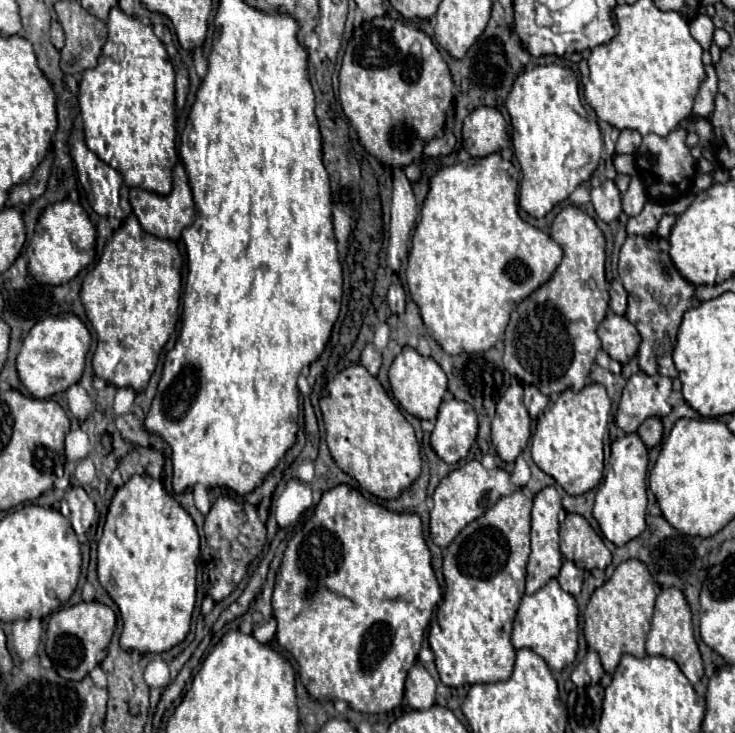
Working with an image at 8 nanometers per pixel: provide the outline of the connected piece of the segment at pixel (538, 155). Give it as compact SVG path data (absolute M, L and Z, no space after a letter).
M549 64L535 66L533 70L523 70L517 74L515 84L507 98L507 110L511 114L512 144L514 154L521 164L521 188L519 188L519 206L535 218L543 218L555 204L569 198L569 194L583 182L591 178L604 151L602 133L595 120L591 120L581 104L579 83L573 70Z

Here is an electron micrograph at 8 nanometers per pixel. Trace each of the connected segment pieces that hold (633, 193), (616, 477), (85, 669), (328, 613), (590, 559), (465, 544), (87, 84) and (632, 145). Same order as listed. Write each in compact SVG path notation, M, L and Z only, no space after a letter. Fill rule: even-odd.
M637 174L631 176L629 190L623 194L623 212L627 216L637 216L647 200L649 200L649 196L647 196L645 184L641 182L641 178Z
M633 432L633 434L625 434L623 438L617 438L613 444L611 444L611 460L609 463L605 465L604 460L604 477L603 484L601 484L601 488L599 488L599 492L597 492L597 496L595 496L595 506L593 506L593 516L595 516L595 520L599 522L599 526L601 526L601 532L605 534L605 538L607 540L611 540L615 546L623 546L623 544L627 544L629 540L633 540L633 538L637 538L643 530L645 530L645 510L647 510L647 464L649 464L649 450L647 450L647 446L643 444L643 440L639 438L639 434L637 432Z
M79 602L75 606L53 612L51 620L47 622L45 650L57 674L67 680L83 680L107 656L107 646L115 632L115 624L115 612L99 602Z
M339 484L339 486L323 492L323 496L321 496L319 504L315 506L311 518L299 530L295 530L295 534L287 542L283 562L281 562L281 568L279 568L277 578L275 578L275 592L273 592L273 616L277 618L277 642L279 642L281 648L289 650L295 656L295 660L299 662L301 682L305 684L307 692L315 700L325 700L325 698L335 700L335 698L339 698L339 700L345 700L353 710L359 710L359 712L365 712L365 714L391 712L403 700L403 688L405 688L407 672L417 662L417 654L419 654L419 648L421 648L421 642L423 642L423 636L425 636L425 628L429 624L433 608L441 600L439 588L441 586L439 586L439 582L435 578L435 572L431 568L431 552L429 552L427 542L423 538L421 518L413 512L391 512L391 510L363 498L363 494L355 488L351 488L349 484ZM329 574L355 574L355 596L329 592L329 588L325 586L325 580L329 578Z
M567 514L559 534L563 556L573 560L581 570L605 570L611 564L609 548L581 514Z
M515 492L471 522L447 548L443 560L445 598L437 608L441 636L429 642L443 684L501 682L511 676L515 666L511 628L525 594L525 568L531 552L529 526L531 500Z
M119 6L111 8L107 28L109 38L99 64L85 70L79 84L85 144L115 168L129 188L169 194L171 172L177 164L173 64L153 28L135 16L127 16Z
M623 130L615 144L615 154L635 154L641 144L641 134L635 130Z

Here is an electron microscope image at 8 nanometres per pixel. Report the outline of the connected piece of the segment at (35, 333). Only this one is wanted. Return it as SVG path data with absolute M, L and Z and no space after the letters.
M49 316L37 322L23 340L21 352L17 356L17 372L23 386L35 398L49 398L77 384L85 368L85 356L89 352L89 344L91 344L91 334L77 316L67 316L67 318Z

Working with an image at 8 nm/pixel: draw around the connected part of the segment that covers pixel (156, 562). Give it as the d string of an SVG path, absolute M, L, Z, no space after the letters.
M133 474L111 498L103 536L97 544L97 574L103 588L115 600L123 616L121 648L147 652L165 652L181 644L189 632L195 606L195 578L199 558L199 532L189 512L165 490L161 480L147 474Z

